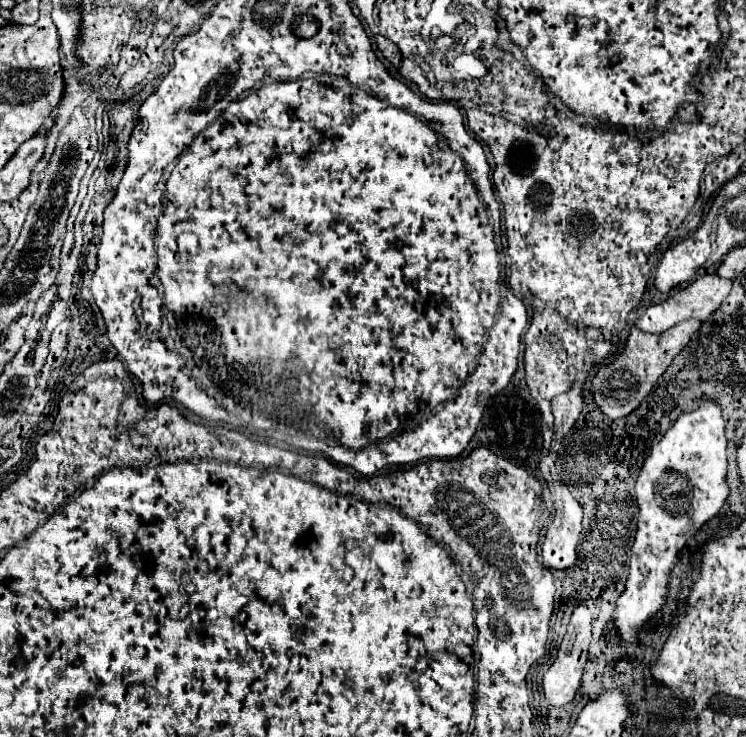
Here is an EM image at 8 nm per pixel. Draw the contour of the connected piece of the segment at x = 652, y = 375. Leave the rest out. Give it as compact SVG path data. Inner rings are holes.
M687 320L661 334L649 334L649 332L641 332L637 328L631 328L623 352L617 354L613 362L599 364L587 382L587 392L593 396L593 400L601 408L601 412L611 420L623 418L629 412L633 412L641 404L641 400L651 392L653 384L667 370L671 360L689 342L691 334L699 330L699 326L701 326L699 320Z

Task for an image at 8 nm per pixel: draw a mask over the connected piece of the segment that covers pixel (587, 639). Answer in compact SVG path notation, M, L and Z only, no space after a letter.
M578 605L567 624L565 640L561 642L559 650L557 650L557 658L555 662L549 666L549 670L543 674L543 690L545 690L545 698L555 706L565 706L567 702L571 702L575 698L577 688L581 686L581 677L583 676L583 668L585 668L588 659L588 650L592 640L591 632L592 616L586 605Z

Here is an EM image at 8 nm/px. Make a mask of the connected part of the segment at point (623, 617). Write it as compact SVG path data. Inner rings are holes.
M711 398L703 400L699 408L681 414L663 434L661 442L651 446L635 482L635 502L639 506L639 516L637 516L637 534L629 558L627 588L623 596L617 600L617 608L611 618L611 624L621 634L621 640L635 640L641 626L665 606L667 582L669 582L667 572L677 564L677 556L685 548L687 540L707 520L717 516L719 508L725 504L729 496L729 488L725 482L727 476L725 448L727 448L727 438L725 438L725 422L721 416L721 406L717 404L717 400Z

